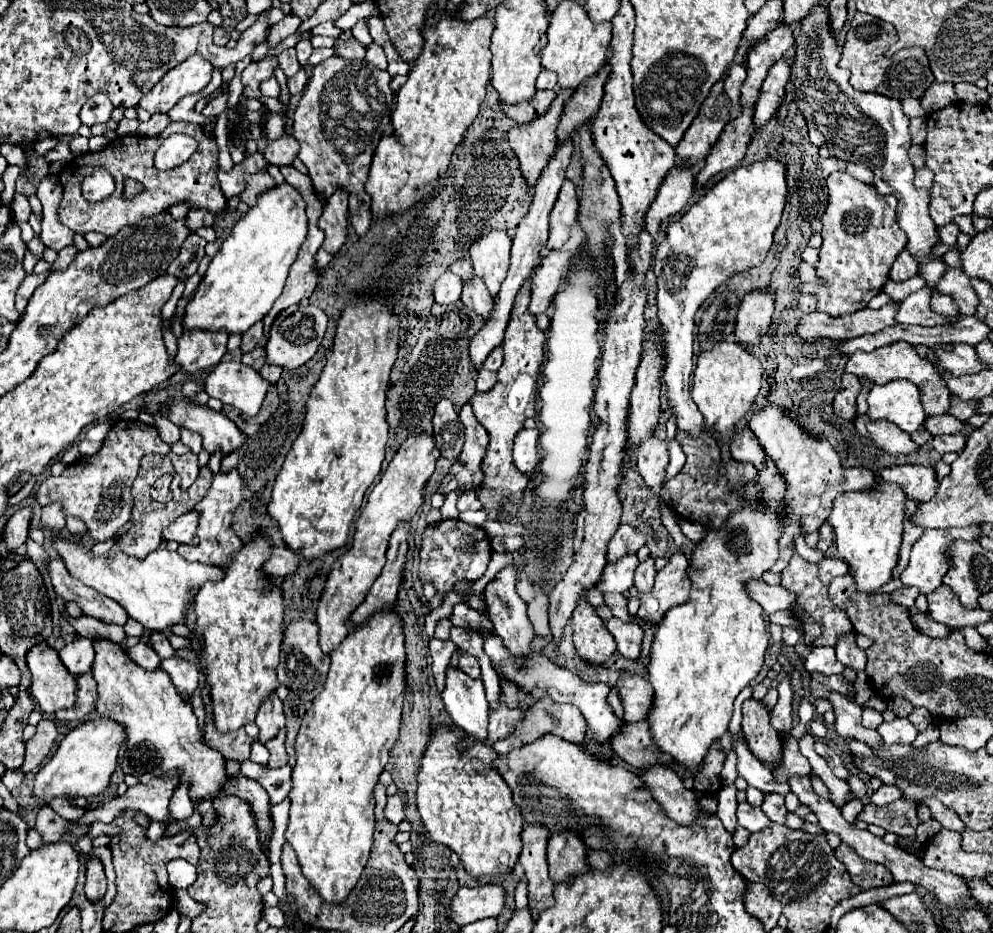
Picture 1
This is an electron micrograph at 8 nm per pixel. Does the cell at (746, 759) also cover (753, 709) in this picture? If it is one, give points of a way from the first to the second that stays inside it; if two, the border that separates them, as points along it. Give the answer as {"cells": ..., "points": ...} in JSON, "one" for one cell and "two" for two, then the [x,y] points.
{"cells":"two","points":[[751,697],[745,700],[742,705],[742,733],[751,752],[764,765],[771,767]]}

